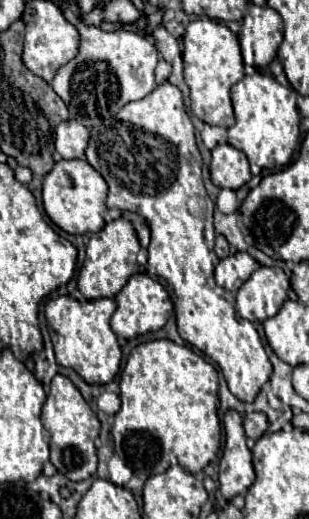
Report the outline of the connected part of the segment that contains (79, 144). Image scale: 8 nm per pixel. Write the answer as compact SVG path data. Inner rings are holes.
M70 119L56 127L54 145L56 151L62 155L62 159L82 159L88 147L88 139L90 139L88 129L76 119Z

